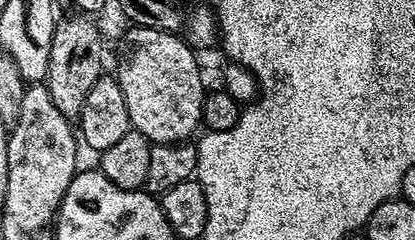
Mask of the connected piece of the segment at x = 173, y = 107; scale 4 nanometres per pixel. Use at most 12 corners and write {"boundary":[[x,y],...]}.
{"boundary":[[129,27],[116,81],[152,144],[201,127],[206,85],[175,32]]}

